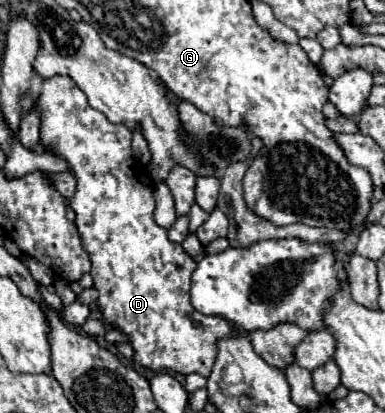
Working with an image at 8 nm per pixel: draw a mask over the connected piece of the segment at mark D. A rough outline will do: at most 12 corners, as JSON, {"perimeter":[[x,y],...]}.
{"perimeter":[[65,75],[43,81],[41,145],[101,321],[151,371],[209,377],[239,327],[191,305],[197,261],[155,223],[155,185]]}

